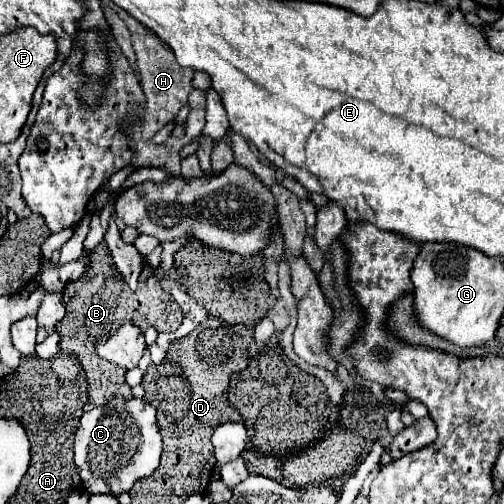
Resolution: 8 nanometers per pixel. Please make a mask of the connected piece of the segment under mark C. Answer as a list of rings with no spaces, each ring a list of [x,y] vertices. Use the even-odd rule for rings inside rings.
[[[115,398],[81,416],[75,432],[75,466],[87,494],[119,496],[157,470],[161,448],[163,438],[155,420],[155,408],[147,398]]]

